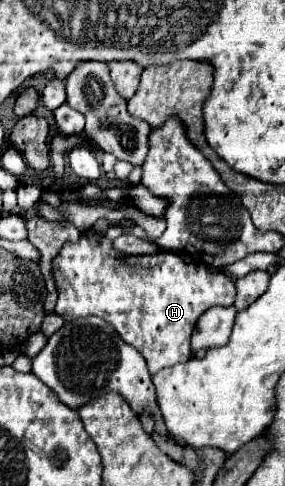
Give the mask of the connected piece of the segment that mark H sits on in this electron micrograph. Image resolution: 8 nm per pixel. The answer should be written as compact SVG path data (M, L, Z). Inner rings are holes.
M83 232L79 242L67 242L61 248L61 254L53 260L53 274L59 292L55 312L63 316L63 320L73 320L79 316L103 318L127 344L143 354L151 374L179 362L187 362L191 358L189 336L199 316L213 306L233 306L235 302L235 286L227 274L209 272L203 264L185 264L179 254L169 250L161 250L155 256L119 254L111 246L111 240L97 232Z

